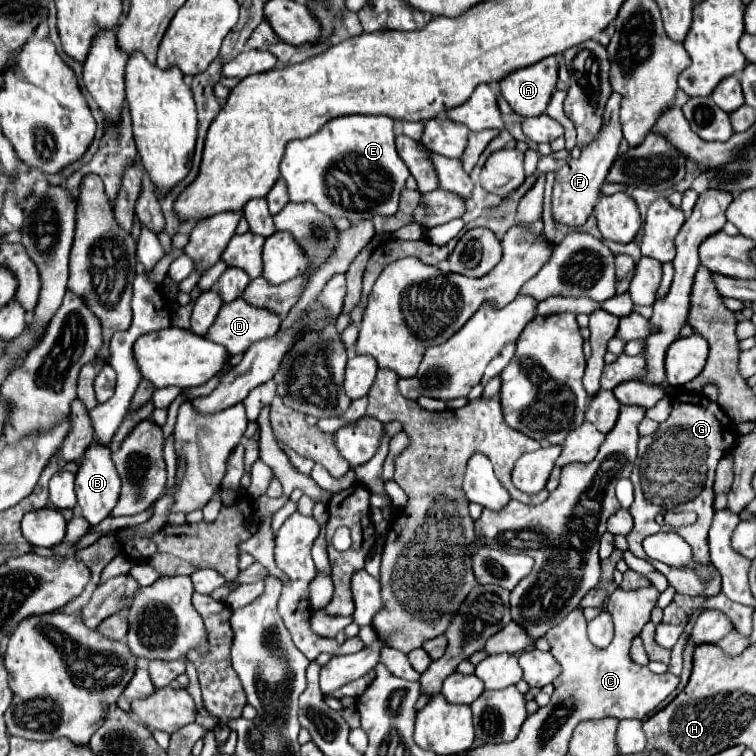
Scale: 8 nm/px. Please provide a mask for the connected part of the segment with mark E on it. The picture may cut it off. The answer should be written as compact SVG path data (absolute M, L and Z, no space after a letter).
M338 116L326 122L314 136L292 140L280 162L280 176L286 180L290 202L312 202L332 218L346 216L352 222L368 220L374 214L394 214L410 170L394 148L394 120L386 116Z

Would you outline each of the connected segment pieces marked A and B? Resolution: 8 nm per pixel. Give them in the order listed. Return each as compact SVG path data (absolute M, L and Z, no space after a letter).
M548 56L532 66L520 68L500 82L502 96L510 108L524 118L540 116L554 92L558 80L558 60Z
M92 442L86 448L86 454L80 458L80 468L76 472L76 494L78 494L78 508L82 512L82 516L94 526L98 522L102 522L110 510L116 506L118 502L118 494L120 494L120 478L116 472L116 466L112 462L112 450L108 446L102 446L100 442Z

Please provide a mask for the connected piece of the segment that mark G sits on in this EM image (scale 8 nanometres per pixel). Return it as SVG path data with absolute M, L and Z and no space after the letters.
M680 392L672 398L672 414L666 422L660 424L654 436L640 438L638 444L638 458L634 462L632 470L632 484L634 484L634 504L630 506L630 514L634 518L634 528L626 536L628 550L648 560L658 572L662 572L668 582L676 588L680 594L698 596L702 594L702 580L694 576L692 570L686 568L672 568L660 560L652 560L642 550L642 540L650 534L656 534L660 530L672 530L670 526L660 526L656 522L656 516L662 512L696 512L698 520L692 524L692 530L674 530L680 538L684 538L692 548L692 558L698 564L710 566L710 550L708 550L708 530L714 516L714 472L718 460L728 454L734 448L736 442L736 430L730 418L724 414L724 410L706 398L704 394L694 392Z

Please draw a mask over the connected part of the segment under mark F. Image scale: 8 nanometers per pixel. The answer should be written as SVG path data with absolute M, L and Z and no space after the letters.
M612 92L606 102L606 110L604 110L604 126L596 134L594 142L588 142L588 146L582 148L580 158L570 158L556 174L554 194L552 194L552 216L560 224L570 224L570 226L584 224L598 202L600 186L604 184L604 178L618 154L618 144L622 140L622 128L620 128L620 120L618 120L620 102L622 102L622 96Z

